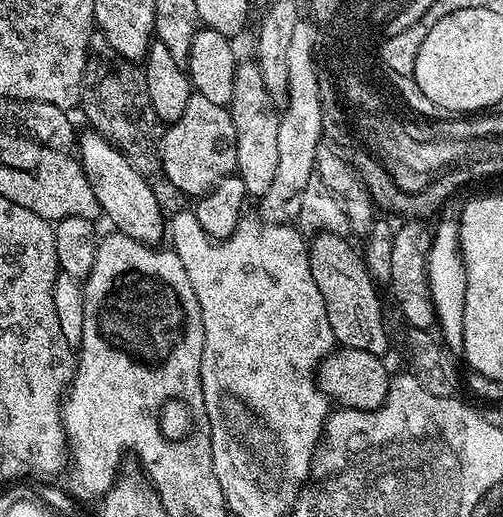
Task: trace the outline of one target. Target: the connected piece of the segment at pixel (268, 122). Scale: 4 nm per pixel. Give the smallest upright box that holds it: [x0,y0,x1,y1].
[230,62,281,197]

